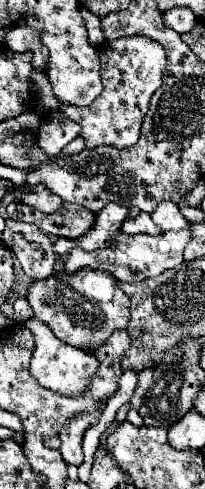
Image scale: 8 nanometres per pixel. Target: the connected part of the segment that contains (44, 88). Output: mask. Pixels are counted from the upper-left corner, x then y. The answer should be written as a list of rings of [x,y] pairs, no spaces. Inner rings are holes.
[[[122,37],[116,41],[106,41],[100,47],[100,71],[102,85],[102,93],[100,97],[96,97],[96,101],[92,101],[92,105],[88,107],[78,107],[74,105],[64,105],[54,99],[51,83],[44,71],[32,71],[32,79],[30,79],[30,91],[32,97],[36,101],[42,101],[42,105],[46,105],[46,111],[60,111],[76,121],[82,131],[80,137],[84,139],[84,149],[92,149],[92,147],[100,147],[100,145],[108,145],[108,147],[116,147],[116,149],[124,149],[124,147],[132,147],[136,145],[138,137],[140,137],[140,127],[144,121],[144,115],[148,111],[150,99],[154,95],[154,91],[162,85],[162,73],[166,67],[166,53],[162,49],[160,43],[148,39],[148,37]]]

